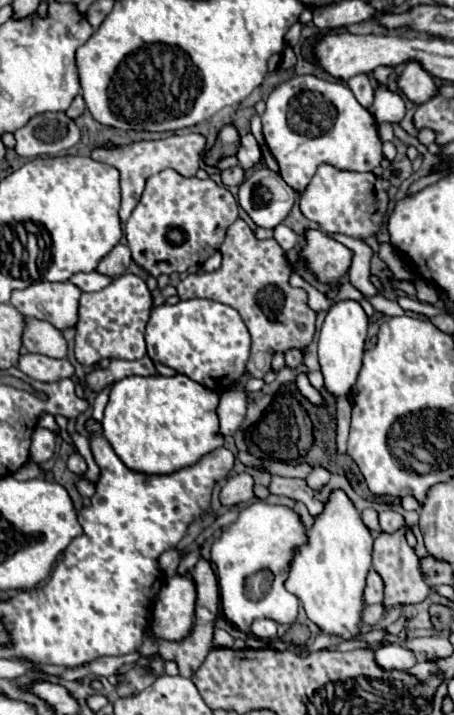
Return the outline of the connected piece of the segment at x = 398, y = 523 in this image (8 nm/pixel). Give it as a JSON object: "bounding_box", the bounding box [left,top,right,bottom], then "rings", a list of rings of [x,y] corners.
{"bounding_box":[380,510,404,534],"rings":[[[392,510],[390,512],[380,512],[380,526],[382,526],[384,532],[392,534],[392,532],[396,532],[404,526],[404,518],[402,518],[402,514],[392,512]]]}

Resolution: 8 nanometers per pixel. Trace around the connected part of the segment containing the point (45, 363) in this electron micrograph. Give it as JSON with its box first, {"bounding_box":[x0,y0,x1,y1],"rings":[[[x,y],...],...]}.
{"bounding_box":[16,354,74,382],"rings":[[[22,354],[16,368],[40,382],[58,382],[74,374],[74,366],[66,358],[56,360],[42,354]]]}

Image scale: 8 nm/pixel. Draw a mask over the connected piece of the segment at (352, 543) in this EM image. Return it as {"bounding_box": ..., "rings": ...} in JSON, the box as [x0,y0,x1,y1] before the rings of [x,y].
{"bounding_box":[286,490,372,640],"rings":[[[340,490],[332,492],[326,510],[308,530],[308,544],[296,552],[286,582],[286,588],[300,598],[308,618],[322,634],[354,640],[362,632],[364,586],[372,564],[372,542],[366,524],[348,496]]]}

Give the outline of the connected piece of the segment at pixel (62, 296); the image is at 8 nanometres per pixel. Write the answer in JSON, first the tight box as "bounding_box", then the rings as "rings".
{"bounding_box":[10,282,80,330],"rings":[[[36,282],[30,284],[24,290],[14,290],[10,304],[28,318],[38,318],[50,322],[58,330],[66,330],[76,326],[78,322],[78,300],[80,300],[80,288],[70,282]]]}

